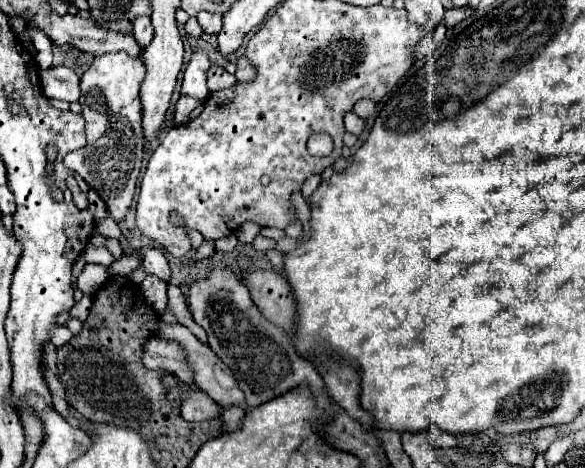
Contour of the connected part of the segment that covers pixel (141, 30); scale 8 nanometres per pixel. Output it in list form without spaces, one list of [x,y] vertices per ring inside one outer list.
[[[136,17],[136,19],[134,19],[134,37],[140,41],[142,47],[152,41],[150,17]]]

